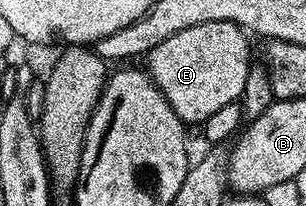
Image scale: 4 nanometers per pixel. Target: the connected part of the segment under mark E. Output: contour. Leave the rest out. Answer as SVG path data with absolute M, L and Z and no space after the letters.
M232 22L193 24L193 28L184 28L177 36L169 36L169 40L157 44L157 48L146 55L146 69L184 124L205 123L213 112L225 108L225 104L239 101L247 73L253 68L246 37L248 35Z

